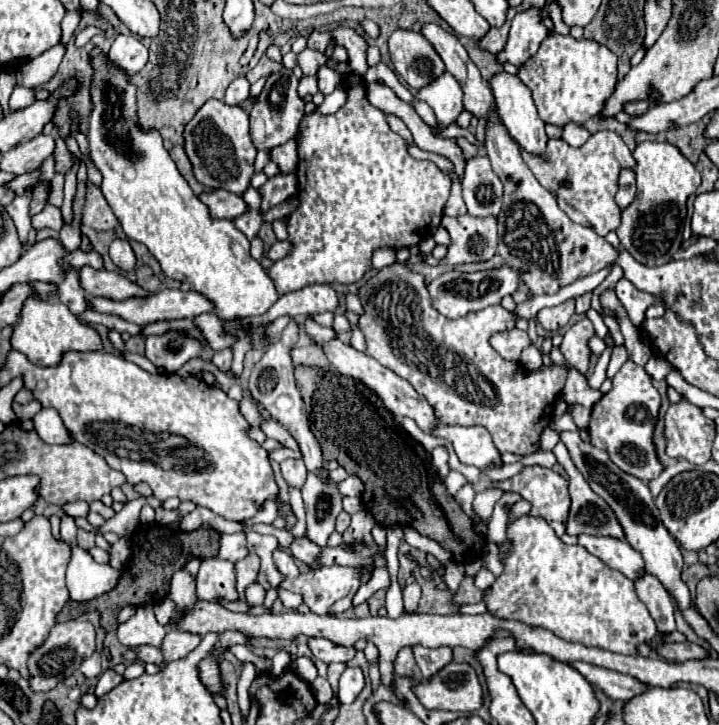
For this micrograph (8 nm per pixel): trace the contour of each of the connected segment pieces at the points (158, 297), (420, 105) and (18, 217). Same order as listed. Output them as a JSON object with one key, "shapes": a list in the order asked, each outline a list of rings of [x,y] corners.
{"shapes":[[[[163,290],[163,292],[151,294],[147,298],[129,298],[129,300],[123,300],[123,302],[113,302],[113,300],[107,300],[107,298],[91,298],[91,304],[93,304],[93,310],[97,310],[97,312],[115,314],[115,316],[121,316],[121,318],[125,318],[129,322],[135,322],[135,324],[149,324],[149,322],[157,322],[157,320],[195,318],[195,314],[207,314],[207,312],[215,314],[215,306],[211,306],[211,300],[203,298],[203,294],[199,294],[195,290],[189,290],[189,292]]],[[[413,102],[413,108],[417,110],[417,114],[427,122],[427,126],[435,126],[435,114],[433,114],[433,110],[425,104],[425,102]]],[[[29,192],[25,194],[25,196],[21,196],[21,198],[15,198],[5,210],[7,210],[7,214],[15,220],[15,226],[17,228],[17,232],[21,242],[24,246],[28,246],[27,238],[31,229],[31,216],[29,216],[29,202],[31,202],[31,196],[29,196]]]]}

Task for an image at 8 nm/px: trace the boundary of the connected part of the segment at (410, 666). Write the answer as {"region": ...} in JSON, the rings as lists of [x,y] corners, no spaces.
{"region":[[[403,648],[395,658],[395,674],[401,678],[415,678],[415,658],[411,648]]]}

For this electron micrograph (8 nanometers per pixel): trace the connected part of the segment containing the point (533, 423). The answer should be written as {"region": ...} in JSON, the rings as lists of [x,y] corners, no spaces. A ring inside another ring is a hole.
{"region":[[[395,260],[393,264],[373,272],[371,280],[365,280],[365,284],[357,292],[363,306],[363,314],[359,314],[357,328],[363,332],[367,342],[365,354],[375,358],[381,366],[387,366],[391,372],[399,374],[399,378],[407,380],[417,394],[423,394],[423,398],[431,402],[431,408],[435,410],[435,418],[439,418],[439,422],[485,426],[493,436],[493,444],[501,454],[511,452],[519,456],[529,456],[539,452],[541,432],[553,420],[553,404],[561,396],[561,390],[567,380],[567,372],[571,368],[581,372],[583,376],[589,372],[589,364],[593,356],[589,342],[595,336],[595,328],[591,320],[585,316],[565,332],[563,336],[565,364],[549,364],[549,366],[543,364],[539,370],[525,370],[519,362],[505,360],[491,346],[491,336],[515,328],[513,316],[503,306],[489,306],[487,310],[467,314],[457,320],[445,318],[431,306],[431,296],[427,290],[425,276],[409,270],[409,264],[411,260],[407,262]]]}

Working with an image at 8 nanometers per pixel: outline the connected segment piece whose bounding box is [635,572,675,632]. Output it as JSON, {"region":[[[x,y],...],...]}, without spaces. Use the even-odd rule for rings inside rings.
{"region":[[[639,574],[635,580],[635,592],[641,602],[649,608],[651,618],[657,624],[659,632],[673,632],[675,630],[675,618],[673,618],[673,606],[669,600],[667,590],[663,590],[663,584],[653,574]]]}

